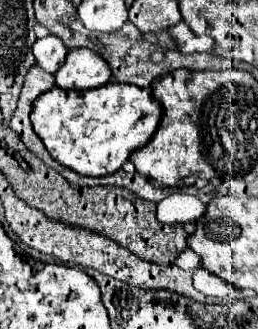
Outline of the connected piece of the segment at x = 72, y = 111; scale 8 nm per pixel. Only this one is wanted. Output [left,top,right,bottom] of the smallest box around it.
[31,82,163,176]

